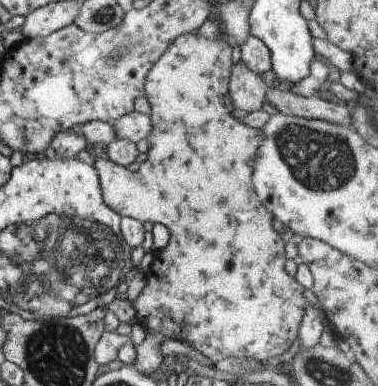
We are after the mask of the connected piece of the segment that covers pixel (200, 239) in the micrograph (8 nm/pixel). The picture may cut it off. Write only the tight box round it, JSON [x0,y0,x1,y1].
[94,32,306,363]

